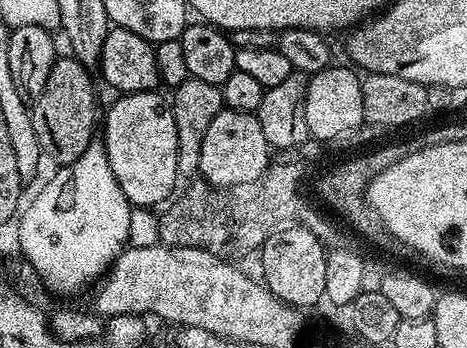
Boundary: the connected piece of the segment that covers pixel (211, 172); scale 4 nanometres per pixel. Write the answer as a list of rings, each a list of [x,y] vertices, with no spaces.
[[[222,108],[219,116],[211,120],[207,136],[203,136],[200,177],[218,188],[253,186],[260,183],[269,165],[271,151],[263,137],[263,128],[259,125],[256,114]]]

